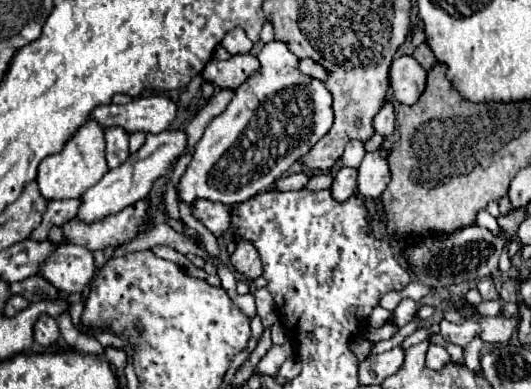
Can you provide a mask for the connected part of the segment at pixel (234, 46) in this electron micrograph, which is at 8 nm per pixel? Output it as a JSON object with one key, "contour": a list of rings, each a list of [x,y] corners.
{"contour":[[[232,28],[220,42],[230,54],[242,54],[252,50],[252,40],[246,36],[242,28]]]}

